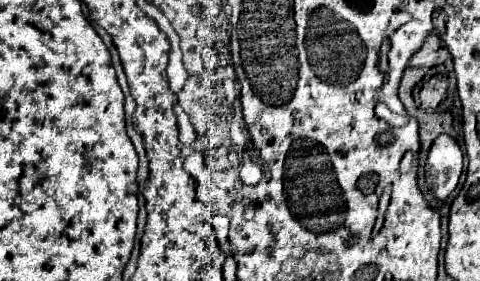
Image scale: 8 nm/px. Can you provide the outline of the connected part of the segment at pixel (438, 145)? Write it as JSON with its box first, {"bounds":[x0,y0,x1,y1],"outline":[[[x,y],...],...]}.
{"bounds":[427,134,463,200],"outline":[[[447,134],[435,138],[427,158],[427,176],[431,178],[433,192],[437,198],[445,200],[455,190],[461,170],[463,154],[459,144]]]}

